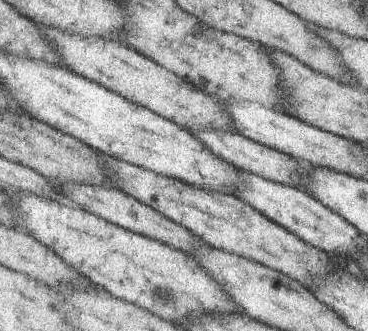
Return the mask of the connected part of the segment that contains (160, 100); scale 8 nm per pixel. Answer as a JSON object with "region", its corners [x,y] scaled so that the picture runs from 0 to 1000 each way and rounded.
{"region":[[[103,73],[103,79],[136,115],[136,127],[147,127],[147,139],[168,163],[174,187],[207,224],[255,239],[255,248],[310,272],[321,284],[340,287],[359,308],[435,344],[505,390],[524,393],[524,399],[552,393],[644,399],[636,356],[625,350],[625,338],[609,320],[611,308],[598,293],[560,284],[560,275],[511,248],[511,239],[481,230],[476,218],[462,218],[424,193],[418,181],[380,163],[359,142],[342,142],[332,130],[285,115],[185,103],[174,91],[130,85],[120,73]]]}

